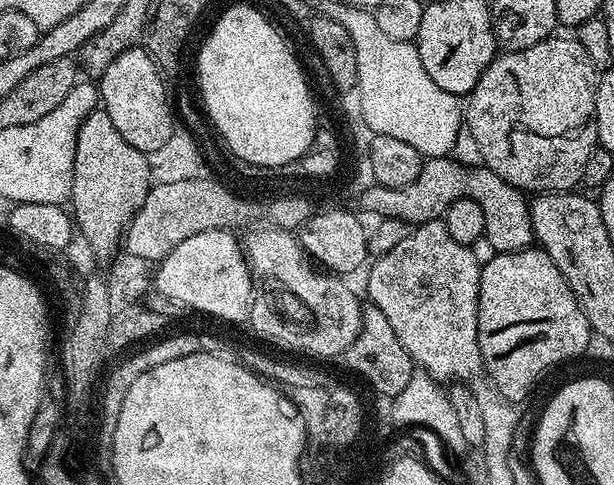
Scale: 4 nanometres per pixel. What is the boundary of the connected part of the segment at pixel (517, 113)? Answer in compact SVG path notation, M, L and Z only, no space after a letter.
M559 35L548 36L538 42L538 44L532 45L530 49L509 52L504 51L497 54L490 65L483 71L482 76L479 77L478 84L476 84L471 91L466 103L466 110L464 113L466 125L468 131L470 127L476 147L483 157L483 164L492 172L500 175L504 181L508 181L508 183L526 193L568 193L574 188L577 188L583 182L587 160L590 158L591 153L593 153L593 149L598 145L596 110L594 109L597 80L596 72L594 73L594 69L596 69L595 64L577 38L571 36L569 36L569 38L558 36Z

